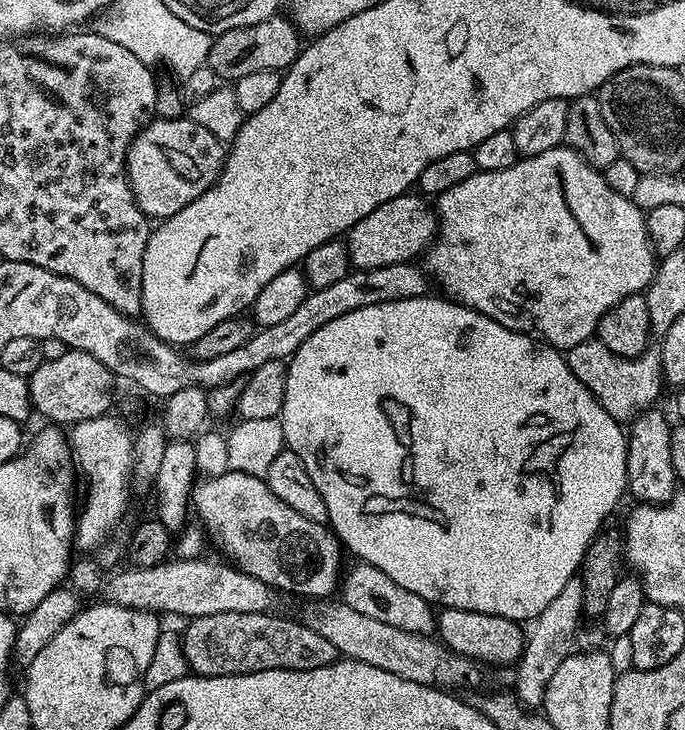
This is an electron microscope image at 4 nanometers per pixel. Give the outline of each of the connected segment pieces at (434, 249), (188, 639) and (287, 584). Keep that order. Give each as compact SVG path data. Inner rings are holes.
M567 146L551 148L546 150L546 154L525 156L517 160L514 166L509 166L507 170L489 172L477 170L473 176L466 178L466 182L458 182L458 186L446 190L446 194L435 197L434 211L438 221L438 235L423 257L422 264L434 281L435 287L437 284L441 288L439 291L456 303L465 304L475 312L494 318L494 322L515 332L525 332L528 336L557 350L567 350L593 339L602 317L627 296L643 293L651 285L652 276L656 273L658 260L648 237L648 221L645 213L631 198L614 194L614 190L610 190L606 182L603 171L587 164L573 148Z
M266 612L250 614L206 614L194 616L187 621L188 629L182 632L184 663L198 676L241 676L251 672L266 670L318 670L322 666L335 664L338 653L330 638L322 638L318 630L308 627L307 623L287 620Z
M229 471L221 476L210 476L207 478L197 479L192 489L191 507L200 515L199 523L216 539L216 544L225 552L227 559L231 561L235 567L242 569L246 574L250 574L254 578L258 578L258 582L266 582L271 584L273 588L281 593L293 592L296 596L320 596L316 598L328 598L332 591L334 593L341 587L342 568L340 570L340 552L342 553L342 545L336 533L332 531L328 524L319 524L310 518L306 518L306 514L298 514L298 510L294 510L290 506L286 506L286 502L282 502L282 498L278 498L278 494L274 494L270 490L267 479L251 476L250 474L242 474L241 472Z

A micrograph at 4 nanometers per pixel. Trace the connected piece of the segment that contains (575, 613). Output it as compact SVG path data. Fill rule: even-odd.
M574 578L562 586L562 594L542 610L536 619L531 621L530 631L527 633L524 642L524 653L518 661L520 673L516 676L516 688L514 694L516 698L529 710L536 710L543 705L546 686L550 686L550 678L554 678L554 670L563 660L572 655L576 640L576 627L582 621L582 601L584 599L584 581Z

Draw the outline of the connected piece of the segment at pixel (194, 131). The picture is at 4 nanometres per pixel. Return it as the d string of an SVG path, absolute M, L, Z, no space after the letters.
M153 118L136 133L132 144L128 147L128 181L138 207L144 215L156 222L163 222L169 216L178 214L184 206L190 206L196 198L202 195L224 169L225 145L206 127L189 118L159 119Z

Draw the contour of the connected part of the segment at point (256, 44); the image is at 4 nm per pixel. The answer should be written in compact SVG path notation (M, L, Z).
M277 14L266 22L258 22L254 26L242 26L238 30L219 33L212 41L210 68L213 68L224 82L241 80L246 78L246 74L258 74L258 70L283 73L300 57L300 40L302 41L300 29L287 15Z

